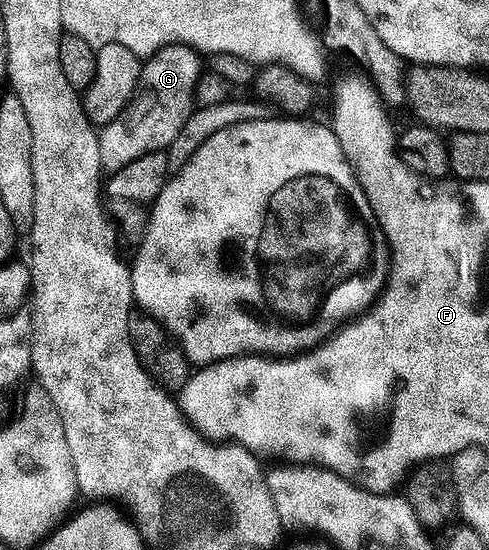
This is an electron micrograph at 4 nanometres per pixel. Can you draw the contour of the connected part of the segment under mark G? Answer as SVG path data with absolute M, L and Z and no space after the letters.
M182 44L163 46L162 49L151 55L140 67L140 79L136 85L136 92L126 104L124 111L114 120L110 120L106 125L99 127L98 156L100 157L101 171L113 174L118 172L118 168L126 168L126 164L130 164L130 160L138 160L138 156L142 156L146 152L167 151L168 146L192 114L196 85L201 73L201 55L191 46L183 46Z

